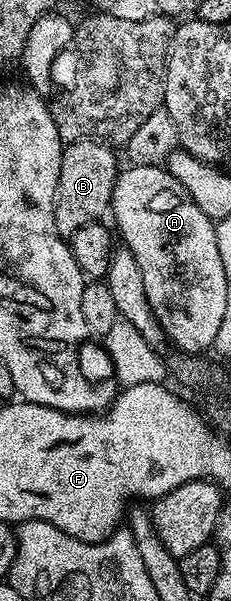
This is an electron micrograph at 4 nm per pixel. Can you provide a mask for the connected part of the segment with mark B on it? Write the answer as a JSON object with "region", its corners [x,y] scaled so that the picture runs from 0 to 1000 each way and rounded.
{"region":[[[398,231],[312,233],[268,246],[238,338],[251,378],[325,381],[416,371],[459,359],[485,343],[494,304],[515,283],[485,251],[494,250],[468,240]]]}

